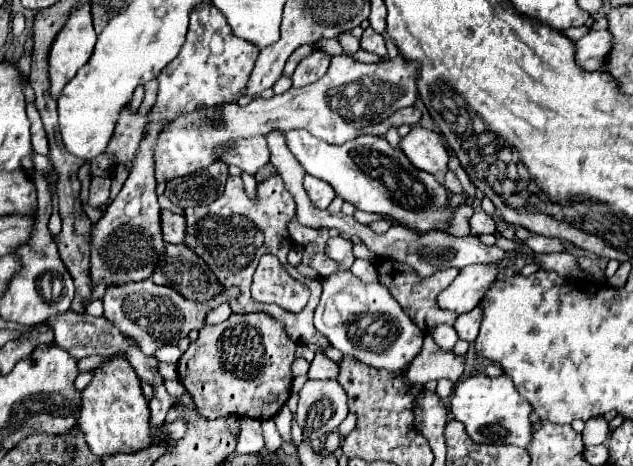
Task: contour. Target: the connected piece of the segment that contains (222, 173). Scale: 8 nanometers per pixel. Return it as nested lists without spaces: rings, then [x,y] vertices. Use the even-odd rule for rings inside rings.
[[[216,162],[210,168],[200,172],[192,172],[188,176],[180,176],[180,180],[172,180],[166,184],[166,196],[182,208],[196,204],[210,204],[224,192],[224,184],[228,178],[228,164]]]

